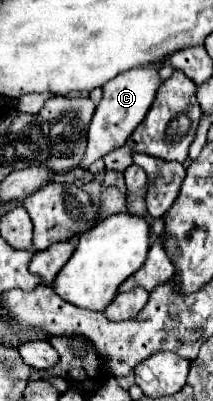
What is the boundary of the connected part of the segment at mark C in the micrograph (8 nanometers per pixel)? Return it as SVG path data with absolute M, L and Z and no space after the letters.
M153 64L153 66L145 66L145 68L133 68L127 70L119 76L115 76L115 80L109 80L103 86L103 98L97 104L97 110L91 118L89 130L87 130L87 148L85 148L85 156L83 162L79 164L81 170L87 170L95 160L99 160L101 156L109 154L111 150L119 148L125 144L125 140L129 138L129 134L137 128L137 124L143 120L143 116L147 114L155 92L161 84L157 72L159 72L161 64Z

